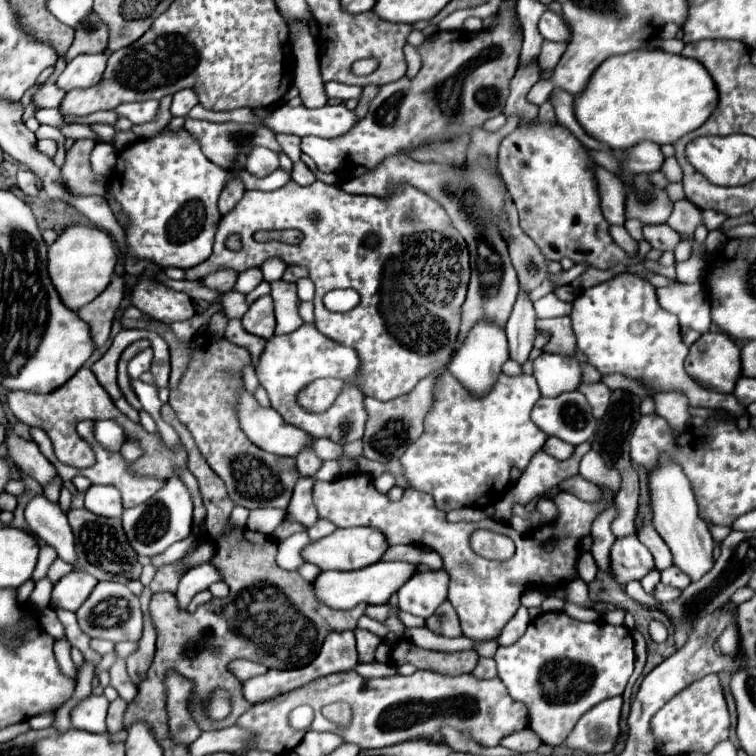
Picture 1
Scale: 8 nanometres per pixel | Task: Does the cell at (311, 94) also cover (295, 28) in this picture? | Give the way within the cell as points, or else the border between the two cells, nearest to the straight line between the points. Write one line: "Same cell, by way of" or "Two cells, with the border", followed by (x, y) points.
Same cell, by way of (306, 61)

